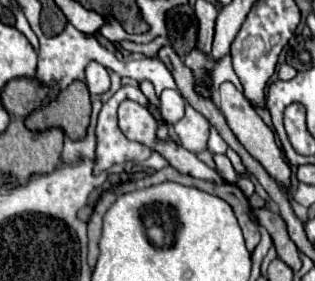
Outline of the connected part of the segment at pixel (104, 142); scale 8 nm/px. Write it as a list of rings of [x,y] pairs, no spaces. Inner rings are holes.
[[[122,85],[106,103],[104,103],[104,107],[102,107],[102,111],[100,111],[100,115],[98,115],[98,125],[96,125],[96,139],[98,139],[98,147],[96,147],[96,167],[94,167],[94,173],[98,175],[100,171],[104,171],[104,169],[110,169],[112,165],[116,165],[116,163],[126,163],[126,161],[144,161],[144,159],[148,159],[150,157],[150,149],[146,147],[146,145],[142,145],[142,143],[134,143],[134,141],[128,141],[126,137],[124,137],[124,133],[118,129],[118,119],[116,119],[116,109],[118,109],[118,105],[124,101],[124,99],[132,99],[132,101],[140,101],[144,107],[148,107],[152,113],[154,113],[154,117],[160,121],[160,129],[158,129],[158,137],[160,139],[166,139],[168,137],[168,127],[166,127],[166,123],[162,121],[162,117],[160,117],[160,113],[156,111],[156,109],[152,109],[150,105],[148,105],[148,101],[146,101],[146,97],[142,95],[142,91],[140,91],[140,87],[138,85]]]

